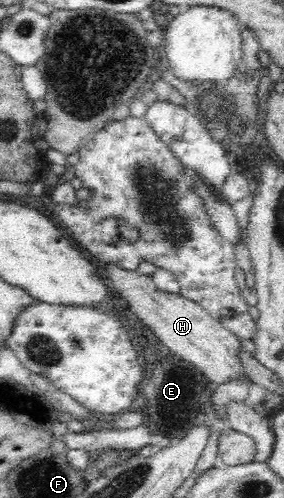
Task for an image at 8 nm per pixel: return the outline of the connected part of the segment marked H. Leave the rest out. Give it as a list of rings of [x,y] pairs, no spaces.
[[[101,264],[105,266],[107,278],[111,280],[113,288],[119,292],[128,307],[135,312],[137,318],[149,326],[151,330],[151,337],[161,344],[167,351],[186,360],[191,366],[196,366],[205,376],[205,381],[210,382],[211,385],[225,384],[229,380],[241,380],[246,378],[245,371],[243,371],[243,364],[239,357],[241,352],[241,340],[235,336],[229,329],[223,327],[218,320],[215,320],[200,304],[194,300],[185,298],[180,293],[168,293],[161,291],[156,287],[152,280],[152,276],[145,276],[137,269],[125,270],[112,264]]]

